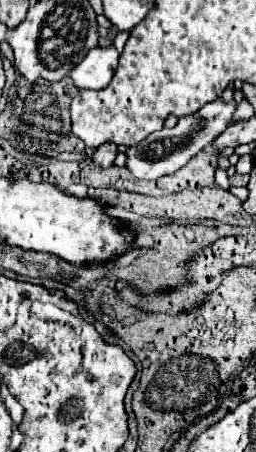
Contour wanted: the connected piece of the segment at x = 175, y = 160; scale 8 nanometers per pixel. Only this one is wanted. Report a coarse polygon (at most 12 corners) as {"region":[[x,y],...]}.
{"region":[[207,102],[131,146],[127,168],[155,180],[185,166],[233,122]]}

